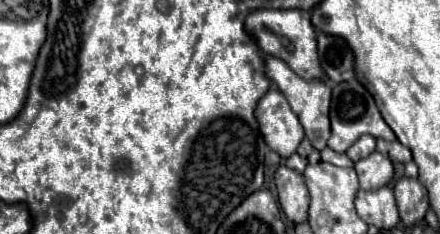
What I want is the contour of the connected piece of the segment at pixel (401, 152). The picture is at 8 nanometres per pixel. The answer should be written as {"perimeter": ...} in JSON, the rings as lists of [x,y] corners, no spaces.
{"perimeter":[[[378,139],[376,151],[380,151],[380,153],[388,155],[392,161],[402,161],[402,163],[406,163],[406,161],[410,161],[410,159],[412,159],[412,155],[410,155],[410,149],[406,149],[406,147],[404,147],[402,143],[398,143],[398,141],[390,143],[390,141]]]}

